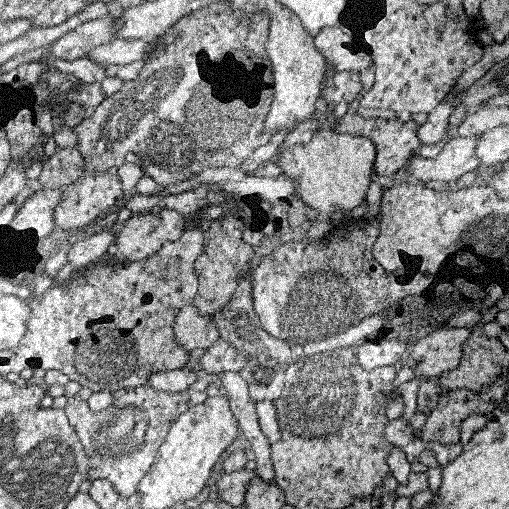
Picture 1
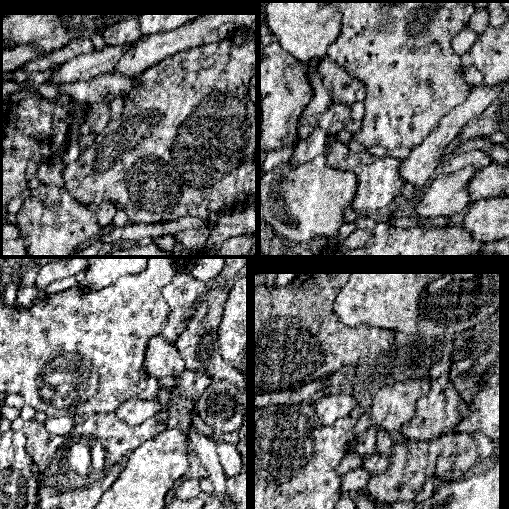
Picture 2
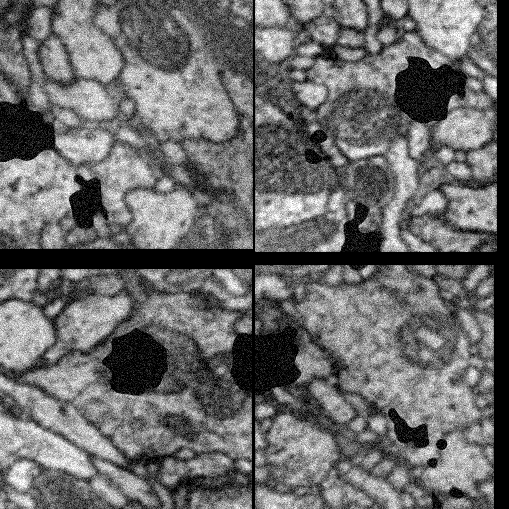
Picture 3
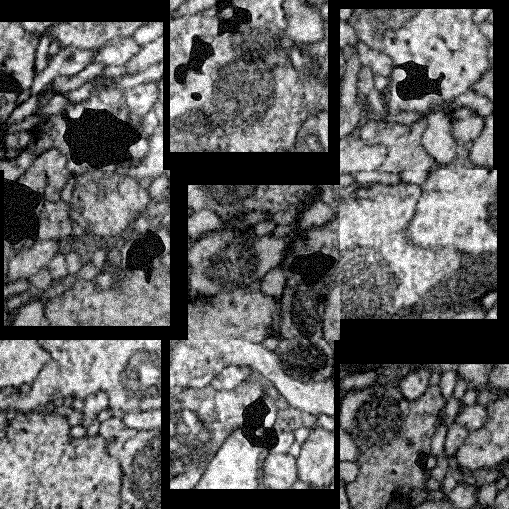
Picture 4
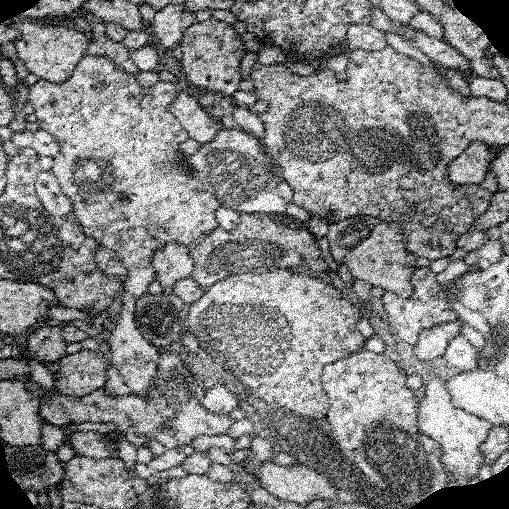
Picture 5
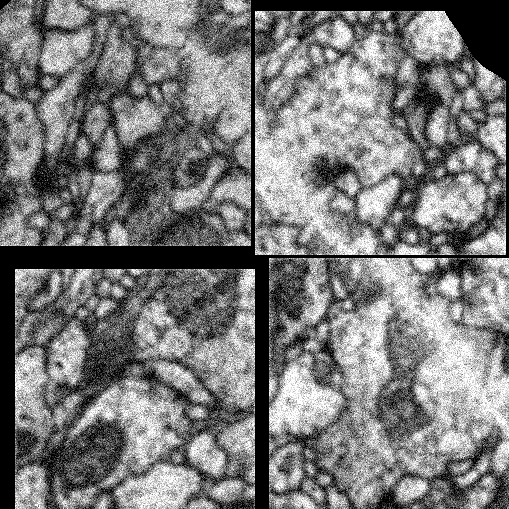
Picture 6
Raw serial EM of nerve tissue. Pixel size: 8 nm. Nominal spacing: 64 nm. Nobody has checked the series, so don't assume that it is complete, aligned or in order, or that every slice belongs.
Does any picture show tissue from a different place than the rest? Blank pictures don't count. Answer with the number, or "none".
none

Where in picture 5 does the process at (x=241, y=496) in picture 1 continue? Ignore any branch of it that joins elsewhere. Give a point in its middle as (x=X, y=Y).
(x=47, y=344)

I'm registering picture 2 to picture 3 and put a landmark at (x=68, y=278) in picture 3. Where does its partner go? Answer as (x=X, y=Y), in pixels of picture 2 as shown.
(x=329, y=93)

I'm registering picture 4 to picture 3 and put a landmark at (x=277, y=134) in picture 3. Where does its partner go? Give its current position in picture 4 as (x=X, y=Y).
(x=384, y=292)

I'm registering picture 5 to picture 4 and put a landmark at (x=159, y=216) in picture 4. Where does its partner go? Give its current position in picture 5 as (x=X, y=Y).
(x=222, y=114)

